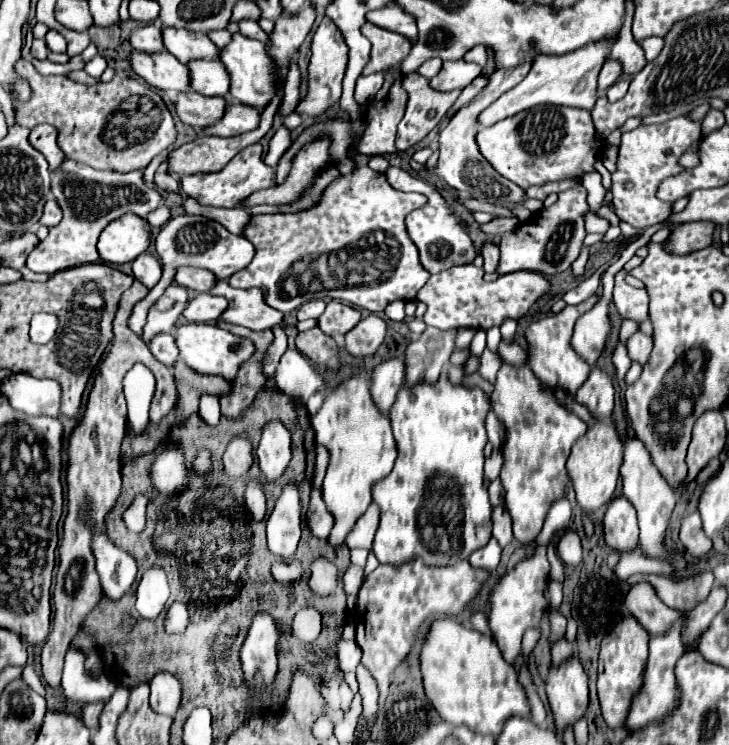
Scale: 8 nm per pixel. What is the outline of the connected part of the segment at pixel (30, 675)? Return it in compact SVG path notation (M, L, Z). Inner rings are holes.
M26 665L22 673L21 679L30 686L30 688L38 692L43 697L46 697L46 687L40 680L40 676L36 673L31 665Z

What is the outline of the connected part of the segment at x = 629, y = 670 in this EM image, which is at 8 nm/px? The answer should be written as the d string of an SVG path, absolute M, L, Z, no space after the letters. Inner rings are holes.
M626 617L622 619L608 637L602 641L600 659L598 659L598 699L602 707L602 717L608 727L624 727L626 717L632 707L632 699L640 691L644 683L644 669L648 659L648 639L650 635L644 631L644 627L634 619Z

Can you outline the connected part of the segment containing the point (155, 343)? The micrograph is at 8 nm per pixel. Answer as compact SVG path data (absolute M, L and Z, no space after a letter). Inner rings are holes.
M156 335L152 341L150 341L150 351L152 355L164 363L166 367L174 367L174 363L178 361L178 347L176 347L176 339L174 335Z

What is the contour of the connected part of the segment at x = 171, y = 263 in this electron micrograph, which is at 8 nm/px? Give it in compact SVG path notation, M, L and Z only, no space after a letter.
M178 215L174 219L170 219L166 225L162 225L158 237L156 237L156 253L160 255L162 261L162 279L158 285L154 285L150 289L150 293L136 305L136 309L132 311L130 317L130 325L136 329L136 333L140 335L140 329L144 327L146 321L146 313L148 307L152 307L154 301L160 299L160 295L164 293L164 289L168 287L166 281L172 281L172 271L178 267L202 267L202 269L210 269L212 273L216 273L218 279L226 279L232 273L236 273L238 269L244 269L244 265L248 265L254 257L254 247L246 237L236 237L232 235L226 227L222 227L220 223L202 217L202 215Z

